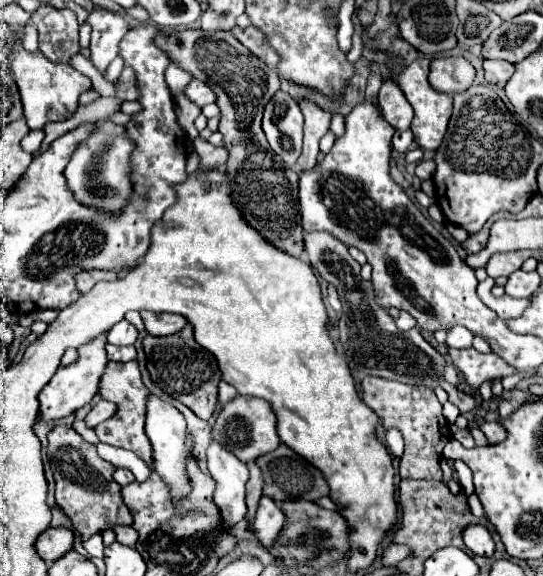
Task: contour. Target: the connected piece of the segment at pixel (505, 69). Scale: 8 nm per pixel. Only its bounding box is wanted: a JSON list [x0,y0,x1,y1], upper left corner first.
[484,59,514,89]

